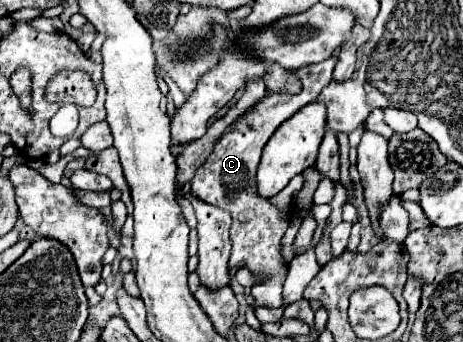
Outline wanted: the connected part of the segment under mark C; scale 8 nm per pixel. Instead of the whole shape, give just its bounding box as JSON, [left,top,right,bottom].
[191,57,337,309]

